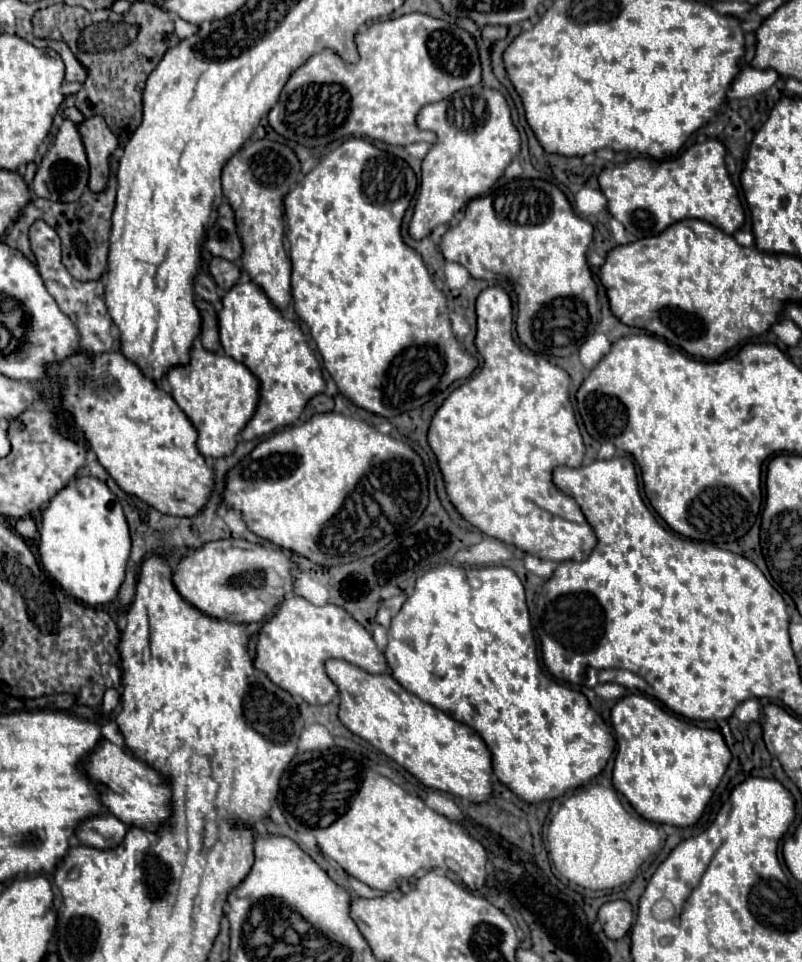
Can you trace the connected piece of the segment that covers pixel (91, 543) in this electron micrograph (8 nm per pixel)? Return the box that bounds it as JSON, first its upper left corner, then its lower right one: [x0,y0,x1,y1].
[39,476,131,606]

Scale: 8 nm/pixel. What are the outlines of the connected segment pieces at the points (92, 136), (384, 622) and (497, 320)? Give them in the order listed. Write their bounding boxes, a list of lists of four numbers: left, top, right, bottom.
[[77,116,117,192],[377,594,407,628],[427,286,595,562]]

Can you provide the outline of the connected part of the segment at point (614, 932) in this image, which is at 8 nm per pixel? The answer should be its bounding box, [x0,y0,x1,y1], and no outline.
[599,900,633,940]

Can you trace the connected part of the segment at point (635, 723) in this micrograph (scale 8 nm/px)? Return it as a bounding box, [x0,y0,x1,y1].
[611,694,731,826]

